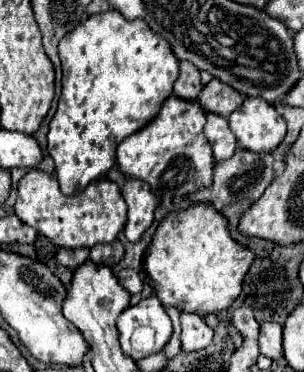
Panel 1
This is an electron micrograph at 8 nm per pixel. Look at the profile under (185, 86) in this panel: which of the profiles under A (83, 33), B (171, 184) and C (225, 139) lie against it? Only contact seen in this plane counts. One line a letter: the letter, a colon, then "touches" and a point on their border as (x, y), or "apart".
A: touches (176, 78)
B: touches (185, 99)
C: apart

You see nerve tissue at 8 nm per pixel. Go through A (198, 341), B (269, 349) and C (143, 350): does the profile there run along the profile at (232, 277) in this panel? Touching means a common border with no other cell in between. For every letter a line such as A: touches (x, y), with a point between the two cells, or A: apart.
A: touches (193, 312)
B: apart
C: touches (159, 300)

